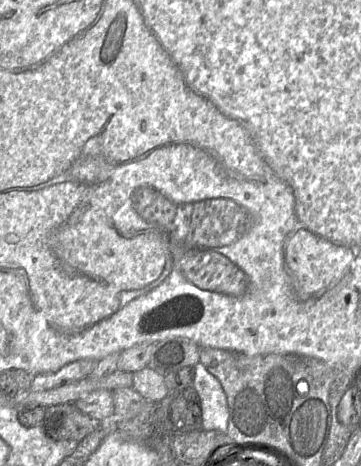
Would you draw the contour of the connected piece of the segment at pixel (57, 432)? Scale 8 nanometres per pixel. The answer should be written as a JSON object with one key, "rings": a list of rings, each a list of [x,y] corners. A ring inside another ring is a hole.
{"rings":[[[75,403],[46,407],[42,428],[55,441],[81,442],[101,425],[97,419],[81,412]]]}

